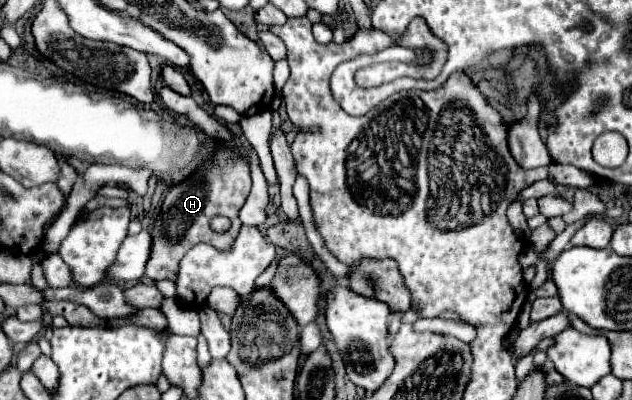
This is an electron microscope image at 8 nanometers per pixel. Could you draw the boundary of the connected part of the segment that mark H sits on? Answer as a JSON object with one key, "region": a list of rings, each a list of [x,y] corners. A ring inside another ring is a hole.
{"region":[[[162,88],[160,92],[162,104],[172,110],[178,116],[184,116],[192,126],[200,128],[206,136],[210,136],[216,142],[214,156],[198,166],[186,180],[172,184],[166,192],[166,198],[160,206],[160,214],[156,218],[162,218],[162,222],[154,222],[152,226],[152,250],[150,260],[146,264],[146,276],[150,280],[176,280],[178,276],[178,262],[182,256],[196,246],[198,242],[208,242],[214,248],[220,248],[222,252],[226,248],[234,246],[234,236],[238,236],[242,222],[238,218],[240,208],[246,202],[246,196],[250,192],[250,170],[248,162],[236,148],[230,132],[226,126],[222,126],[214,116],[210,116],[204,108],[200,108],[194,98],[180,96],[178,92],[170,88]],[[212,216],[226,216],[232,220],[232,228],[226,234],[216,234],[210,230],[210,218]]]}

